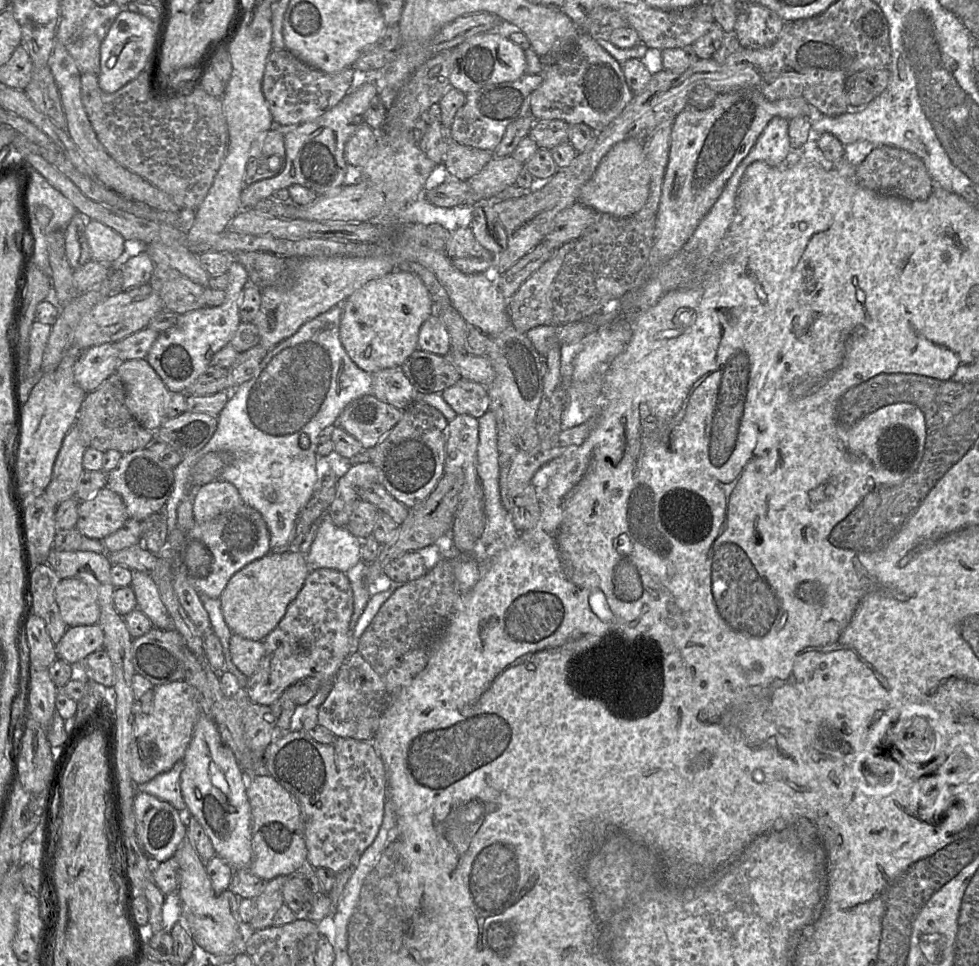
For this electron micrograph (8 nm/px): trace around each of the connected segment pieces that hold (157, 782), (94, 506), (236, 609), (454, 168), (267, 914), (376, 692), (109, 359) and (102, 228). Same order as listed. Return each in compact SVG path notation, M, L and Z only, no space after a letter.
M177 761L169 771L158 774L148 782L135 784L136 793L144 792L153 795L171 804L184 817L190 816L181 793L180 775L183 768L183 761Z
M108 487L79 502L75 528L84 536L102 541L129 519L121 496Z
M270 551L237 571L220 595L224 620L232 634L255 641L263 640L280 622L308 576L305 556L300 552Z
M448 138L443 165L448 177L467 181L479 173L492 160L494 153L479 148L465 146Z
M277 876L267 881L264 891L254 899L256 914L249 923L249 931L273 925L276 912L284 904L283 887L286 879L286 876Z
M352 652L343 662L328 697L318 709L318 724L336 737L372 741L389 698L386 685L378 673L358 652Z
M115 343L93 346L79 355L74 365L75 382L90 393L117 372L121 363Z
M87 220L85 236L91 260L113 265L122 259L125 239L110 227L96 220Z

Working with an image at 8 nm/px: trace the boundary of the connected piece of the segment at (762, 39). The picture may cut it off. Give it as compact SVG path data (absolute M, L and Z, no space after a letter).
M753 2L737 3L734 31L742 47L761 49L778 39L785 21L773 10Z

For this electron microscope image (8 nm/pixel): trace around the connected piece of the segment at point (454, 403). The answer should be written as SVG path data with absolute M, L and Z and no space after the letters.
M462 377L454 385L443 390L441 395L457 414L480 418L490 409L487 388Z

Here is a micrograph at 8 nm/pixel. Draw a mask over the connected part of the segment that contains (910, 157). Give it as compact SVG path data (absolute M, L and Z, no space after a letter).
M878 146L856 167L855 179L864 188L882 196L924 201L933 190L933 181L923 161L916 155L892 146Z

